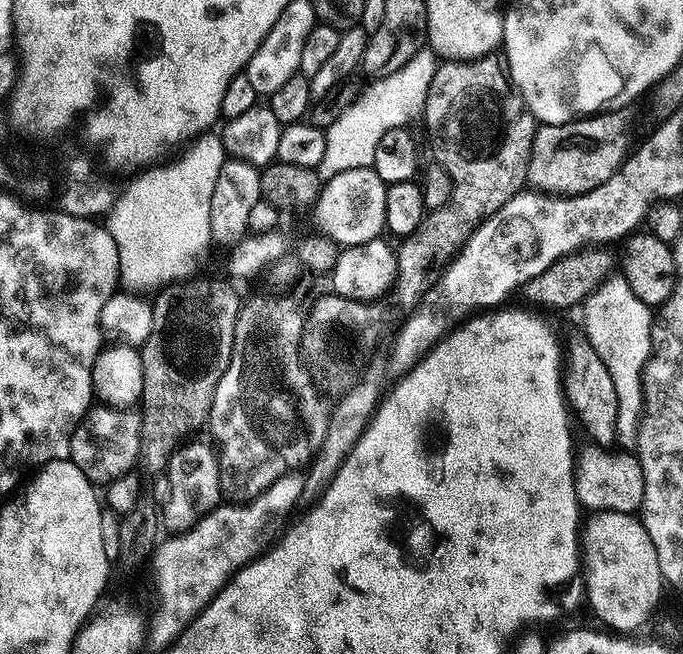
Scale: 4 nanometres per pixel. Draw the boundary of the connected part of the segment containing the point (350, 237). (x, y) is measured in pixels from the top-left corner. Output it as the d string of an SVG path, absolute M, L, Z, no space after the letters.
M375 167L342 170L327 177L321 183L320 195L316 197L314 213L319 235L337 246L349 248L377 239L382 232L382 220L378 211L383 209L381 173Z

